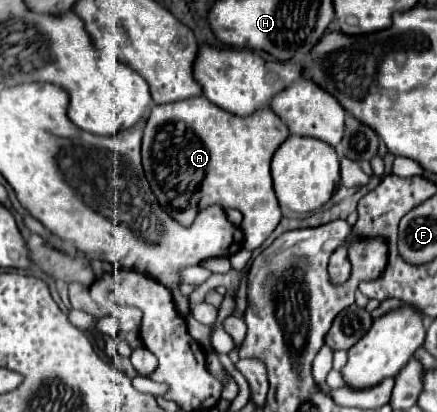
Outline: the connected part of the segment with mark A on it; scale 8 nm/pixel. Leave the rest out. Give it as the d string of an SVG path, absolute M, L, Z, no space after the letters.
M205 96L187 98L177 104L171 102L151 110L141 148L143 170L161 210L165 210L181 226L191 226L197 214L209 206L221 206L223 210L237 208L243 214L241 230L245 234L245 248L255 250L265 242L265 238L281 220L281 210L271 186L269 164L275 150L289 138L289 134L289 128L277 114L273 114L273 110L251 114L249 118L239 118L215 106Z

